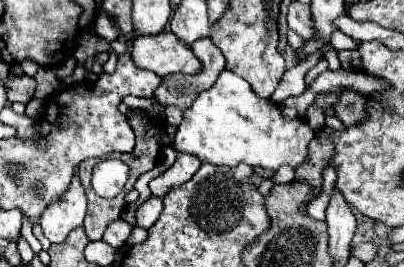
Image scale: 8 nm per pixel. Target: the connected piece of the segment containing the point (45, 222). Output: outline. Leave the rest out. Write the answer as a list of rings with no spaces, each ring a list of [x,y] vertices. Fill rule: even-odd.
[[[72,179],[72,187],[40,217],[42,233],[50,243],[62,243],[68,233],[82,225],[86,215],[86,195],[80,179]]]

